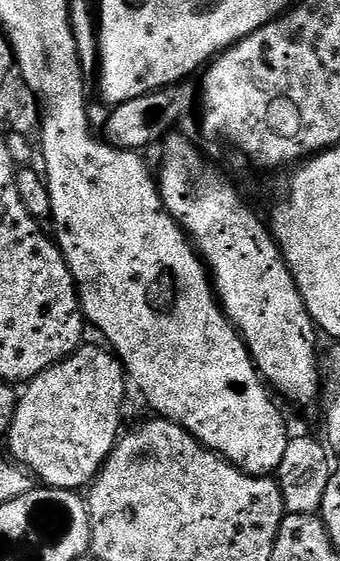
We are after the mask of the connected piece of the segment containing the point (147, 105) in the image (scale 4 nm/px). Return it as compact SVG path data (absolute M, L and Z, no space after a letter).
M192 81L175 83L172 87L163 87L160 91L151 91L134 101L113 106L112 116L105 125L103 134L107 142L111 143L117 151L143 152L143 147L151 143L159 144L173 130L175 123L180 123L188 115L188 110L198 103L198 87Z

